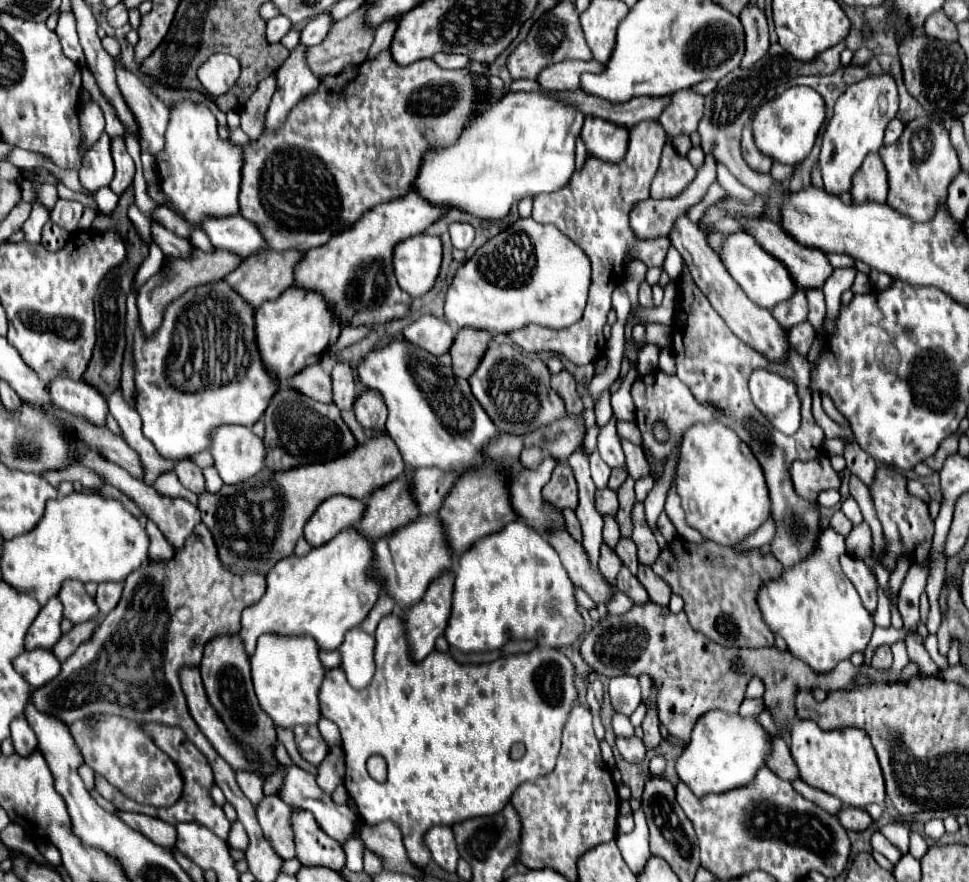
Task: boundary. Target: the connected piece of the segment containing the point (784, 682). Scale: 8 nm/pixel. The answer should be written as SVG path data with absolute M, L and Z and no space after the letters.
M651 601L645 603L645 605L633 605L633 607L631 607L627 613L623 613L623 615L605 615L605 617L601 617L601 619L593 625L593 629L587 631L587 633L583 635L579 651L581 651L581 657L585 659L585 663L587 663L587 665L597 673L597 675L603 675L603 677L609 677L609 679L619 677L619 675L627 675L627 673L629 673L629 675L643 675L643 673L649 675L651 681L653 681L653 685L657 687L657 713L659 713L659 721L667 727L667 731L669 731L671 737L677 737L677 739L681 739L683 743L689 743L691 731L693 731L697 719L699 719L703 713L719 709L719 711L725 711L725 713L733 713L733 715L735 715L737 709L739 709L739 705L741 705L741 701L743 701L745 687L747 687L747 683L749 683L749 679L751 679L753 675L761 677L763 683L765 683L765 705L767 705L767 709L771 711L775 725L781 727L783 723L791 723L791 721L793 721L793 689L799 689L799 687L793 687L793 685L803 683L803 677L807 677L807 675L803 675L803 667L807 667L807 665L805 665L801 659L795 659L795 657L793 657L791 653L787 653L787 651L779 651L777 647L769 647L769 649L725 649L725 647L721 647L721 645L709 641L703 633L693 631L693 629L689 627L689 623L687 623L685 613L677 613L677 615L673 615L667 607L653 605Z

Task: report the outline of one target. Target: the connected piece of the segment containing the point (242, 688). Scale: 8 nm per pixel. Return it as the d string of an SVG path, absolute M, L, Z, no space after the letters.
M219 635L211 639L209 645L205 645L205 653L201 661L201 677L203 677L209 703L217 709L227 729L235 733L241 745L249 745L249 749L257 749L257 753L265 753L269 761L277 761L273 757L273 745L277 741L275 725L257 703L253 683L251 683L249 655L239 635Z

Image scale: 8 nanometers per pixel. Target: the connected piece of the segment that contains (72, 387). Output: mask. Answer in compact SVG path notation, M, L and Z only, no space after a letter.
M61 373L51 381L49 393L53 393L53 403L61 409L69 413L81 413L83 417L89 417L93 425L105 425L105 415L109 411L107 399L95 387L83 381L73 381Z

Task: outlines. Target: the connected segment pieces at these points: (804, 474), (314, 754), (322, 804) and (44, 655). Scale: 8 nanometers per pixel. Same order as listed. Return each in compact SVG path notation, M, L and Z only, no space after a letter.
M827 457L811 459L811 461L795 461L793 469L791 469L791 479L793 479L795 491L801 497L805 497L807 501L815 503L817 495L821 491L839 489L841 487L839 475L833 473L833 477L827 477L825 469L831 469Z
M295 725L293 733L295 733L295 743L297 743L297 749L299 749L301 757L305 761L309 761L311 765L319 767L321 761L327 757L329 747L327 747L325 739L321 737L317 725L309 725L309 727Z
M295 765L285 767L285 779L283 779L281 789L277 791L277 797L279 797L285 805L289 805L293 811L309 811L309 813L315 817L317 825L319 825L329 837L333 837L335 841L339 841L341 845L343 845L349 837L355 835L355 813L353 813L347 805L337 805L327 793L323 793L323 791L319 789L319 785L315 783L315 777L313 777L311 773L303 771L303 769L295 767Z
M35 649L35 651L21 653L17 657L17 661L13 661L13 667L19 675L23 675L27 679L27 683L33 689L37 689L37 687L49 683L53 677L57 677L61 663L47 649Z

